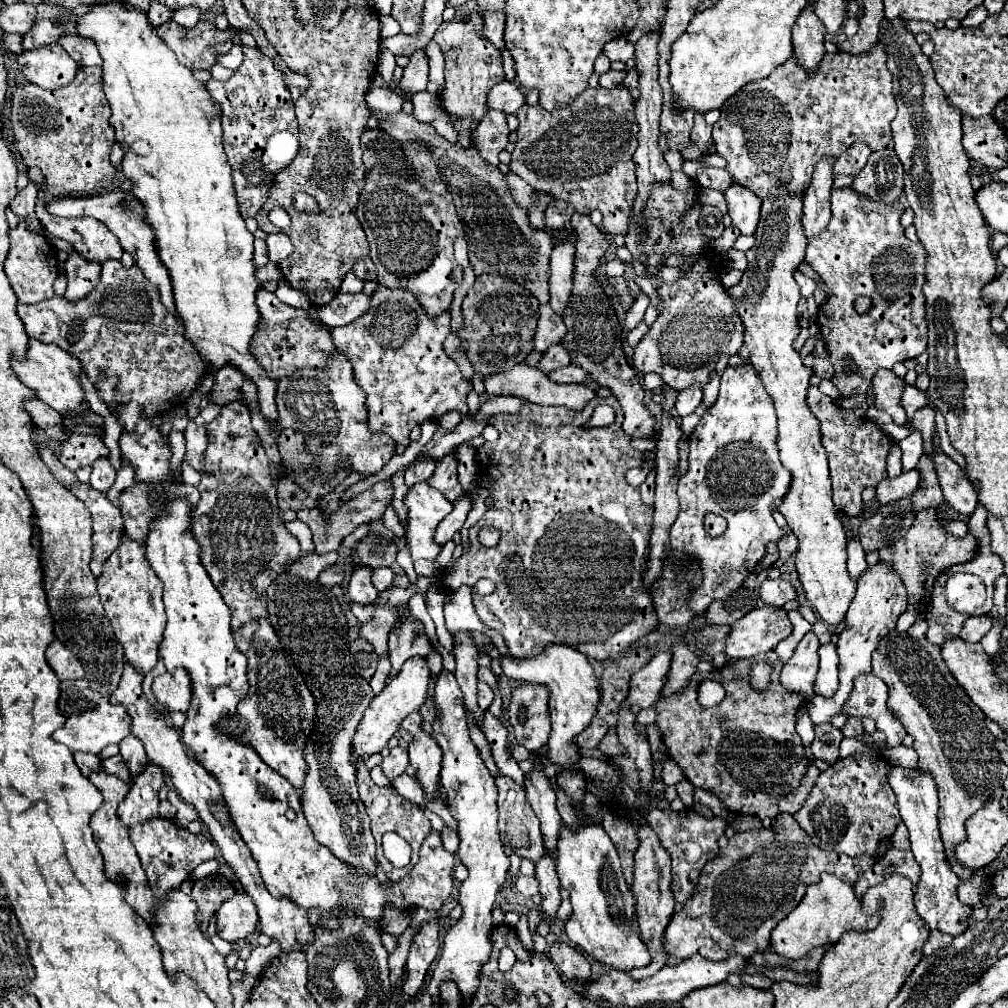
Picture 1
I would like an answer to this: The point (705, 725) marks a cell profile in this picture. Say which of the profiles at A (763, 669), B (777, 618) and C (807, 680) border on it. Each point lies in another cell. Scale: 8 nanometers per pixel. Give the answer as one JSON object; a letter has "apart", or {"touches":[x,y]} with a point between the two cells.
{"A":{"touches":[769,675]},"B":{"touches":[755,655]},"C":{"touches":[786,688]}}

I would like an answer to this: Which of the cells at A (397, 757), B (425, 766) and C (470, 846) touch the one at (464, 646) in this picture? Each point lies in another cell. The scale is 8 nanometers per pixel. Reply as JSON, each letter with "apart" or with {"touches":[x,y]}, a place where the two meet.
{"A":"apart","B":"apart","C":{"touches":[461,691]}}

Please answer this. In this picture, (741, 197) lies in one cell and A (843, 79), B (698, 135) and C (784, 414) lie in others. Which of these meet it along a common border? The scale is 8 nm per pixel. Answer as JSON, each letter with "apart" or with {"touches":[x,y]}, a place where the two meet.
{"A":{"touches":[749,190]},"B":"apart","C":{"touches":[759,217]}}

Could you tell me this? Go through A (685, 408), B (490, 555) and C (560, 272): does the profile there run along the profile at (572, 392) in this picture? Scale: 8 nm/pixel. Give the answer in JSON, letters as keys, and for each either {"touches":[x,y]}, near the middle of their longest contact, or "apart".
{"A":"apart","B":{"touches":[563,405]},"C":"apart"}

